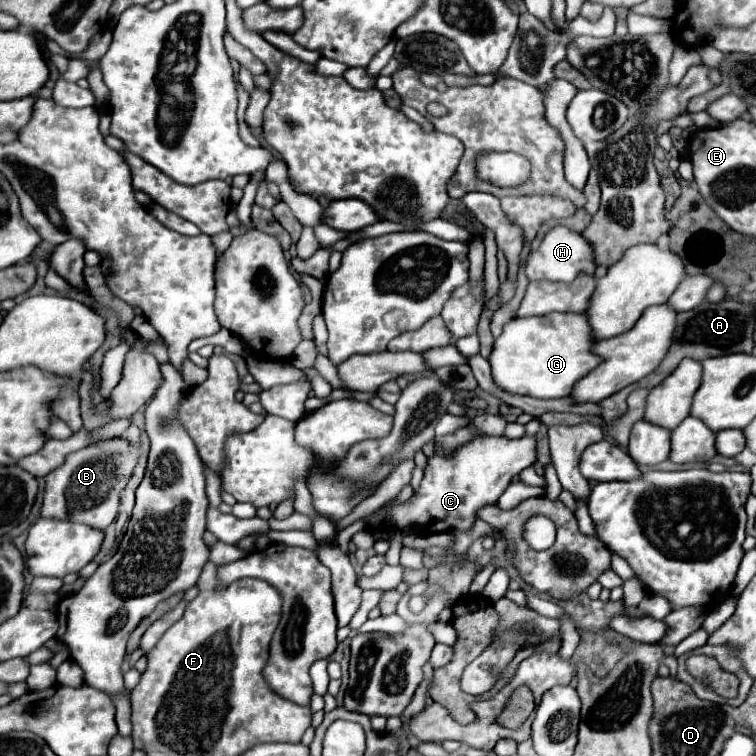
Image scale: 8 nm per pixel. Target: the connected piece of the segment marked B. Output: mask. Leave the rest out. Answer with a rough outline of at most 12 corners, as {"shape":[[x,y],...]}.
{"shape":[[102,441],[46,475],[42,517],[104,531],[138,447]]}

